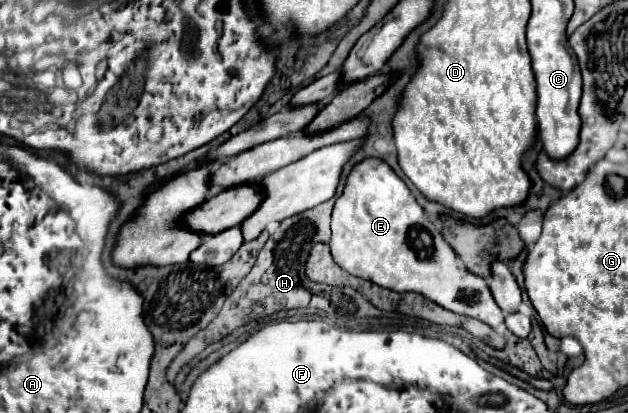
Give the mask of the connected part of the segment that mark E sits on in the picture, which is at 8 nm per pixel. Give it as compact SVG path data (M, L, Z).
M366 157L364 161L356 163L352 167L352 171L346 179L344 193L336 199L336 205L332 211L330 251L332 251L334 261L350 275L368 279L380 287L386 287L386 289L392 289L398 293L418 291L424 297L432 299L434 303L442 305L444 309L450 309L454 313L460 313L466 317L474 317L494 329L504 323L504 311L500 311L500 307L492 299L488 283L482 277L478 277L458 265L456 253L442 239L442 233L434 227L434 223L430 223L424 217L424 209L418 205L412 191L394 173L394 169L378 157Z

